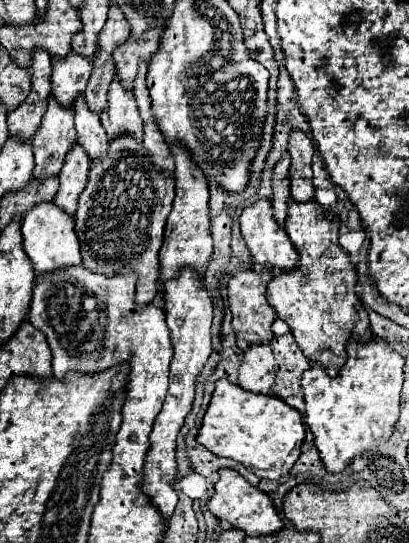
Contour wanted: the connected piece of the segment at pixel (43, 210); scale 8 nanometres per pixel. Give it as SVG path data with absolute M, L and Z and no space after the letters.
M42 203L34 207L22 219L22 237L24 237L24 251L30 257L36 275L54 273L58 269L68 269L72 265L82 263L80 245L74 233L74 217L60 211L54 203Z

